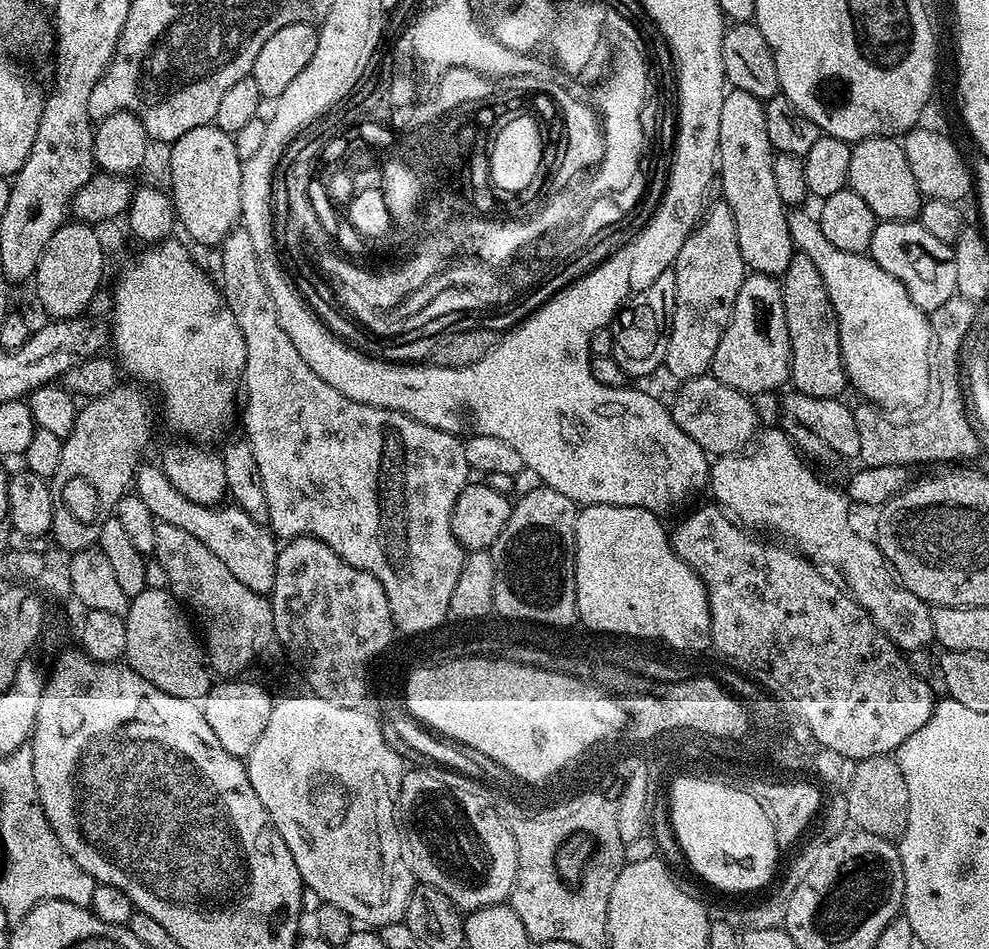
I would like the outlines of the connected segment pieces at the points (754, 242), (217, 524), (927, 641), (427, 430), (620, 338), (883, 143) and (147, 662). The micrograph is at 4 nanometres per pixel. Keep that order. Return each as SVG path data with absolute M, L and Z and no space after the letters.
M729 87L724 93L722 115L718 121L718 173L722 178L723 199L730 206L730 214L734 214L734 226L738 226L738 250L742 250L742 262L749 273L761 272L767 276L783 277L786 266L790 266L790 258L794 254L790 230L788 229L789 209L778 198L778 189L774 183L774 149L770 142L770 134L766 134L765 101L754 94L746 94L746 90Z
M144 462L136 469L134 492L135 495L142 498L142 502L146 502L150 514L154 514L159 523L178 526L178 530L186 530L186 534L194 534L194 538L198 538L198 542L202 542L202 546L206 546L206 550L210 550L210 554L214 554L214 558L218 558L222 562L222 566L226 566L226 570L230 570L230 574L234 574L234 578L238 578L238 582L242 582L242 586L250 586L250 590L255 592L271 593L276 573L278 540L265 525L254 522L254 518L250 518L250 514L246 514L235 506L224 508L225 506L192 502L190 498L186 498L182 494L178 494L178 490L174 490L174 486L166 478L164 471L155 463Z
M771 426L765 430L764 437L762 436L763 432L759 437L760 449L757 452L744 450L739 454L721 456L711 461L711 499L723 508L733 521L739 522L743 527L749 530L763 530L765 533L777 532L781 541L787 542L801 556L807 556L813 564L825 569L833 568L837 572L835 575L846 585L847 591L864 607L866 614L870 614L877 626L896 643L897 648L905 653L928 648L933 643L932 608L925 600L918 598L918 594L906 590L906 586L900 581L900 575L892 569L892 564L876 543L869 537L867 540L866 537L859 536L852 529L852 524L848 521L850 501L847 495L841 489L839 492L838 489L831 488L826 481L819 480L807 468L809 465L797 451L791 437L778 427Z
M243 226L233 228L230 234L226 234L226 238L218 246L220 252L220 276L218 275L219 283L222 285L224 301L230 306L230 310L234 314L234 322L241 331L240 340L242 341L242 355L246 358L246 366L244 367L244 375L242 377L242 420L244 416L244 432L248 445L254 450L254 458L258 462L258 474L262 478L262 490L266 490L266 506L270 506L270 518L268 524L271 531L275 533L281 541L287 542L293 540L296 536L313 536L322 542L326 542L326 546L330 546L330 550L334 550L342 559L350 566L354 566L358 570L366 570L370 574L374 574L374 578L378 578L378 582L382 582L382 590L386 590L386 596L391 597L392 607L396 611L396 619L404 628L422 629L427 628L432 624L430 622L430 574L462 574L462 566L466 549L454 538L454 530L452 529L452 507L454 502L458 502L458 494L462 494L462 490L470 483L470 469L466 462L466 450L464 449L464 440L459 435L451 432L443 432L434 426L426 426L422 422L418 422L414 418L404 416L401 412L392 412L388 408L375 408L369 404L362 402L354 402L354 398L346 398L338 390L334 390L334 386L330 386L326 382L322 382L322 378L318 378L318 374L314 374L314 370L310 370L310 366L306 366L306 361L302 358L302 354L298 354L298 350L294 350L294 342L290 342L289 335L286 330L282 330L282 326L278 322L278 310L274 306L274 298L270 298L270 290L266 290L266 282L262 278L262 270L258 266L258 253L254 250L254 241L250 239L250 234Z
M669 270L658 274L658 278L654 278L654 282L650 282L650 286L646 286L646 290L635 292L620 311L616 313L610 327L612 329L612 357L618 362L618 366L622 366L625 377L632 376L648 376L657 367L663 365L664 355L668 353L668 329L670 327L670 317L674 306L676 305L676 273Z
M871 136L868 140L862 140L852 144L850 154L850 178L848 187L876 216L877 221L882 220L916 220L920 214L922 197L918 190L918 182L914 182L914 174L910 174L910 162L906 162L903 143L899 139L887 136Z
M145 588L142 594L131 597L124 623L124 658L130 668L164 693L199 701L211 688L212 676L203 643L197 633L195 636L191 619L181 609L181 603L166 588Z

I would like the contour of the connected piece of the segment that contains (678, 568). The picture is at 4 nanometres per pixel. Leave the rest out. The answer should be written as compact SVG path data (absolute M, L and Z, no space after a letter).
M589 504L579 509L576 517L576 612L583 614L588 619L588 630L594 626L611 628L618 626L619 632L645 632L651 636L668 637L675 650L689 648L696 652L699 648L708 648L712 642L710 630L710 610L708 609L708 592L704 583L696 575L695 570L687 564L682 557L672 549L669 529L664 529L664 524L659 515L638 506L610 506L609 504Z

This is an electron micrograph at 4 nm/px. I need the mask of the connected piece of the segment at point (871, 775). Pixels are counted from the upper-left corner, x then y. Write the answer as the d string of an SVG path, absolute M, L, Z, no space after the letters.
M895 755L875 756L859 761L855 765L852 777L846 783L846 799L849 807L849 820L859 831L874 834L883 840L899 841L906 830L906 822L910 818L910 790L906 790L906 778L898 766Z

